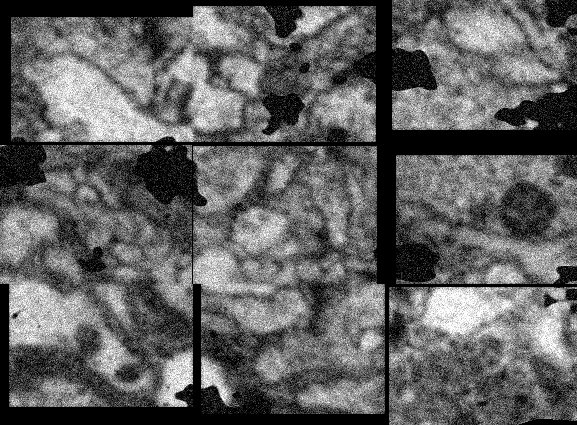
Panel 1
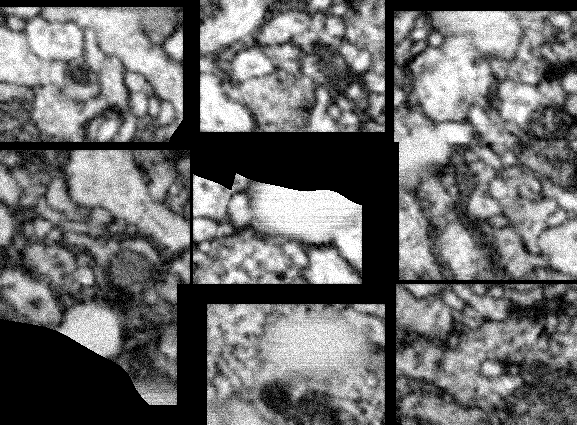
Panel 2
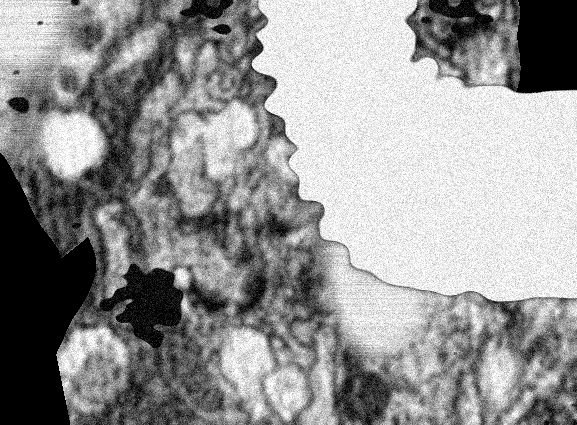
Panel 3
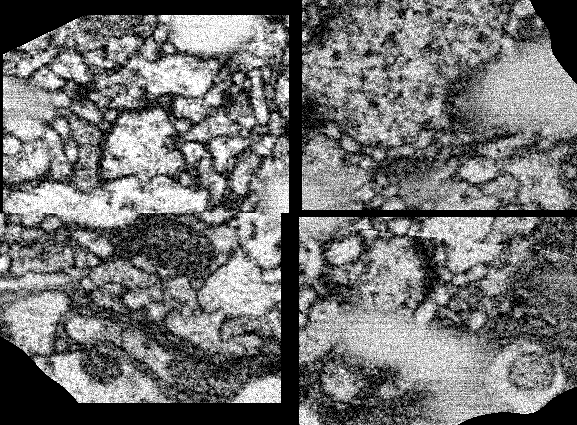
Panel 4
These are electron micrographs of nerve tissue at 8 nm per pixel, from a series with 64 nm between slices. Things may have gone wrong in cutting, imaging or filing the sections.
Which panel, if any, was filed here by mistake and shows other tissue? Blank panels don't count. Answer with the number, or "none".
none

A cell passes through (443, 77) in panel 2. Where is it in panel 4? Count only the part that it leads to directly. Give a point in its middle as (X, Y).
(137, 145)

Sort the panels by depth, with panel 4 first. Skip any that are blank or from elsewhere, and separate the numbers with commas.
4, 1, 3, 2

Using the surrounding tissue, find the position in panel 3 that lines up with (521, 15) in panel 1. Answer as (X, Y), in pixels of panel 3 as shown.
(528, 401)

